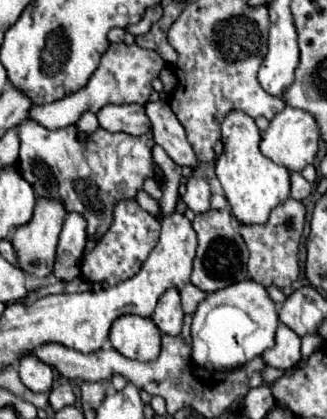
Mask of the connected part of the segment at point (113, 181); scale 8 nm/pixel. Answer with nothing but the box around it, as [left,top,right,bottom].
[17,119,153,239]

